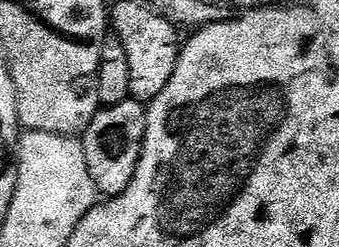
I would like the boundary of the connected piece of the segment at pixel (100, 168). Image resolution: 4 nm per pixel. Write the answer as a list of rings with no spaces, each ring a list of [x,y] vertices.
[[[131,97],[119,105],[101,107],[91,125],[87,125],[81,139],[87,157],[87,173],[91,173],[91,181],[95,181],[102,196],[115,197],[123,193],[131,183],[131,177],[135,177],[145,140],[146,110],[144,102],[137,102]]]

